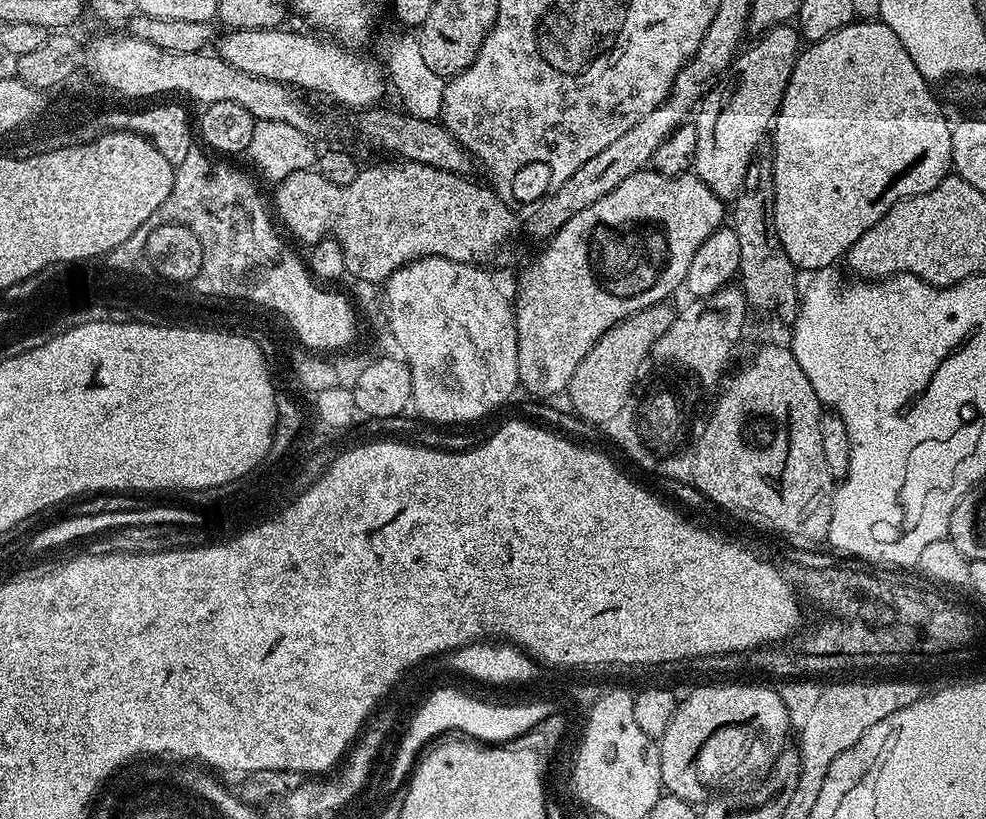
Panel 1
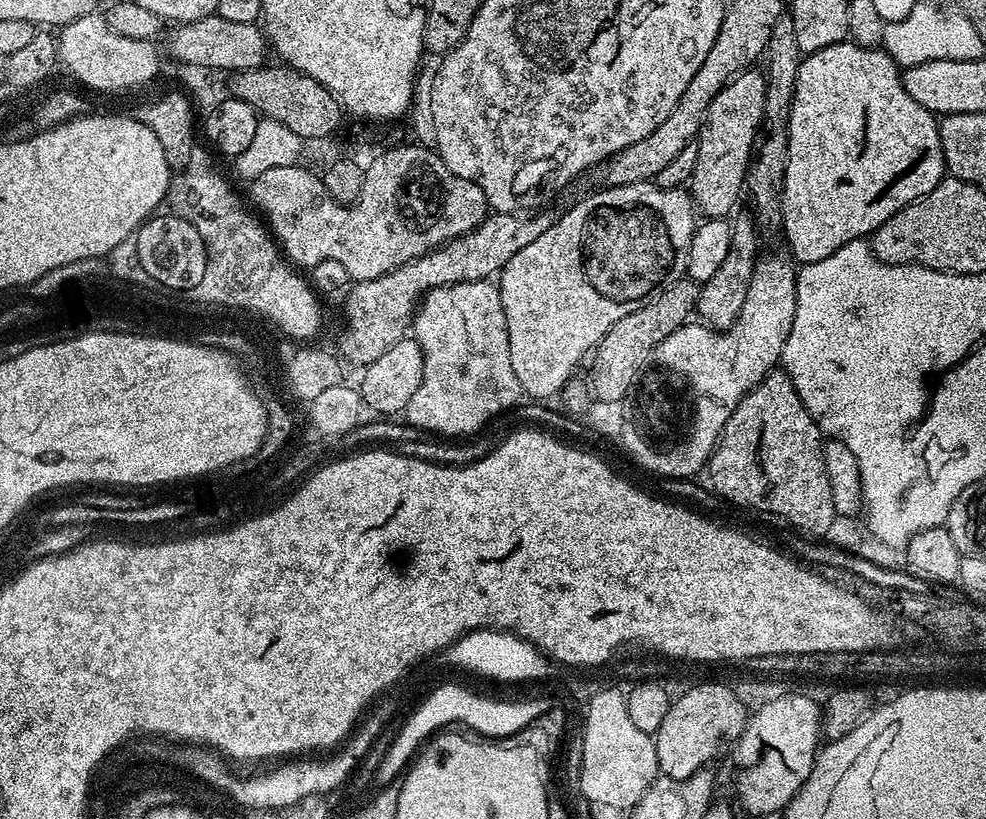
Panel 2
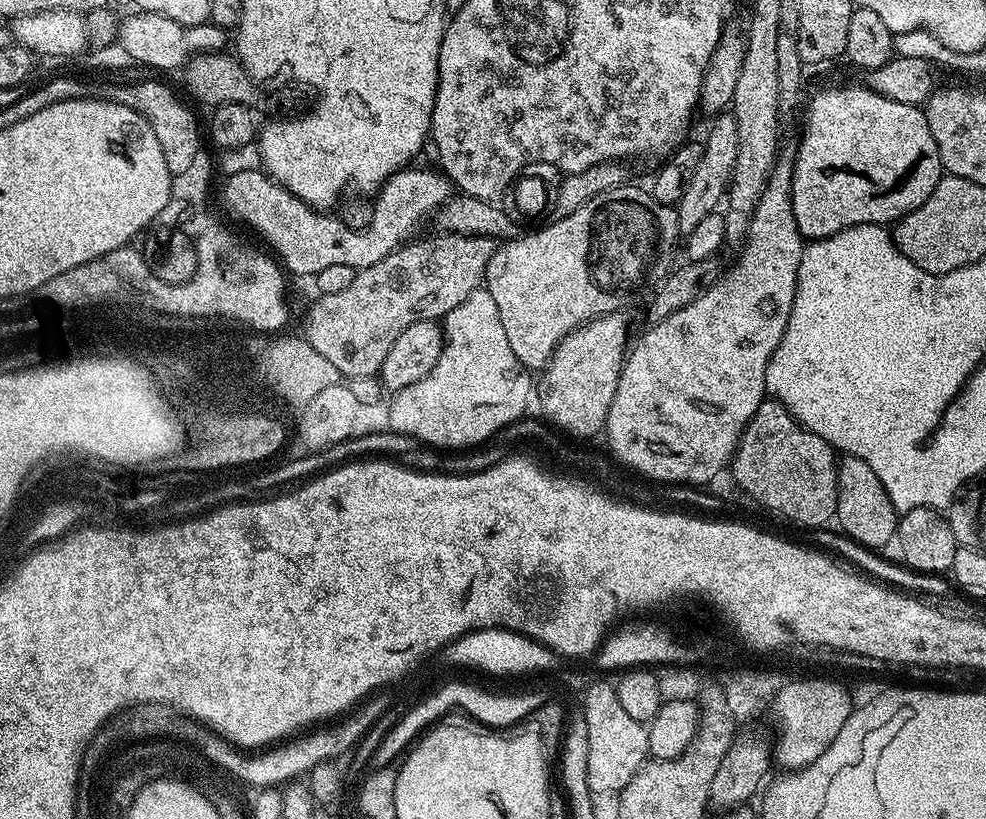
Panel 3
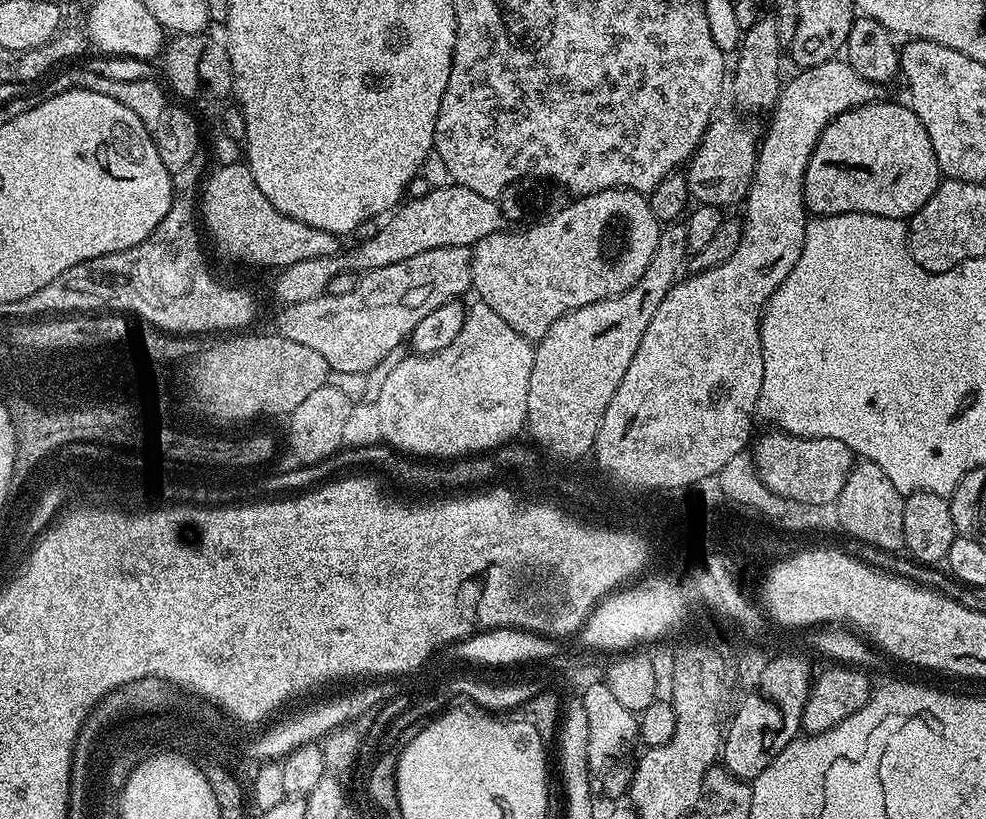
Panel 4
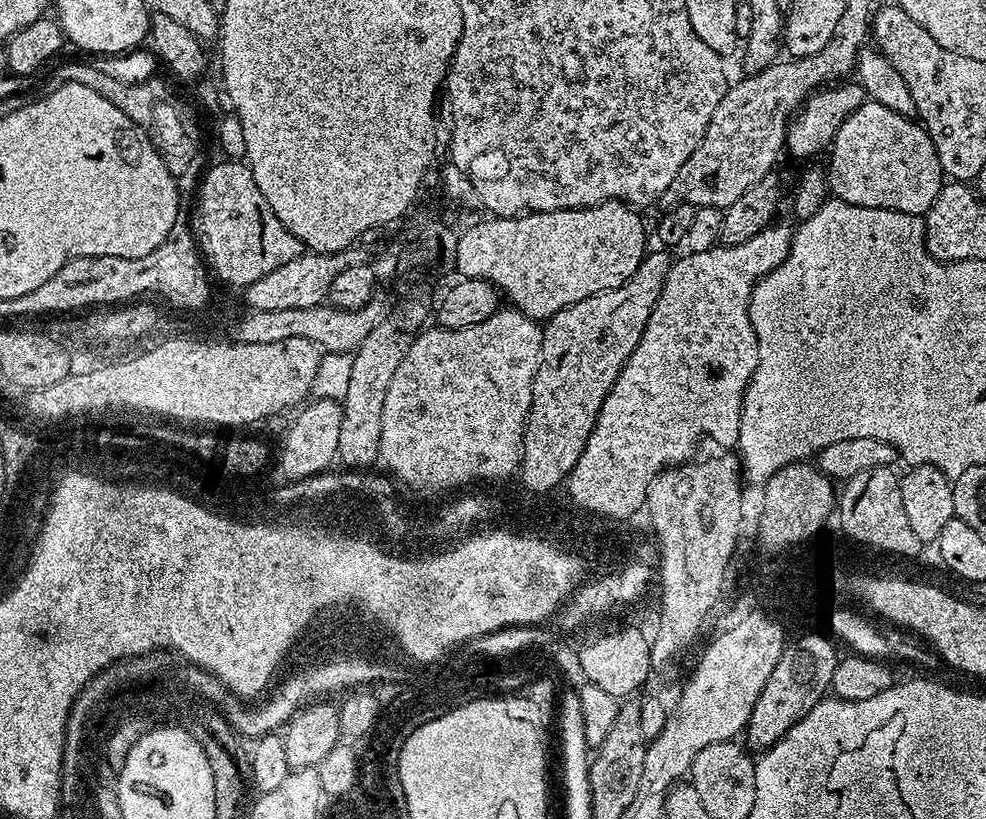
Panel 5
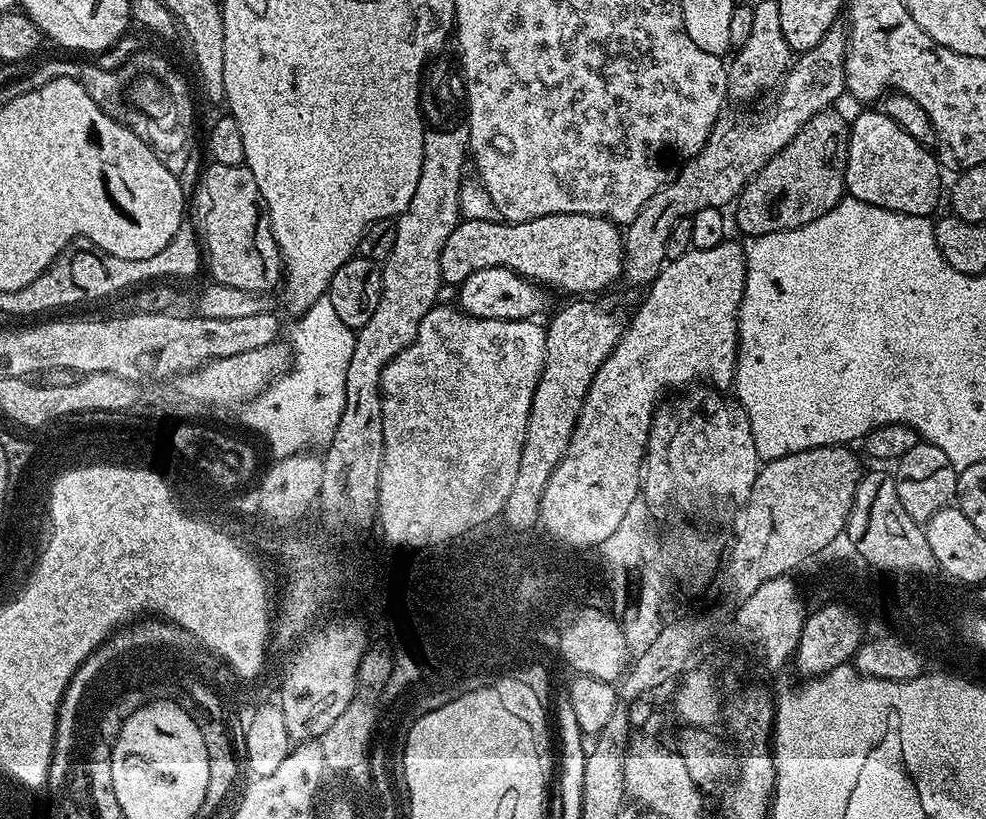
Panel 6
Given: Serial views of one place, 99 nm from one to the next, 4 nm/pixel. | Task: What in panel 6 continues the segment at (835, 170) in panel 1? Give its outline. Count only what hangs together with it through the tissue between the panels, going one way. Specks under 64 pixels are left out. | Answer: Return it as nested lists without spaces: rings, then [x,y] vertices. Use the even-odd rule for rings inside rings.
[[[884,111],[860,112],[856,120],[854,116],[848,129],[848,157],[844,175],[844,187],[851,199],[902,214],[931,217],[932,211],[940,204],[940,172],[942,165],[933,149],[914,142],[914,138],[910,138],[910,134],[906,134],[906,130],[902,130],[902,126],[898,126],[898,122],[894,122],[894,118],[890,118]]]

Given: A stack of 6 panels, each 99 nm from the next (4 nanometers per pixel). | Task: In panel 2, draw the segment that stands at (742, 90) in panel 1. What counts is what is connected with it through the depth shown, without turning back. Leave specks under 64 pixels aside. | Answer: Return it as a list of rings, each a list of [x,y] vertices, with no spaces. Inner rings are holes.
[[[747,70],[738,73],[710,102],[704,124],[698,135],[698,162],[690,181],[692,203],[704,218],[728,218],[746,188],[748,165],[754,155],[756,131],[764,118],[766,86],[763,71]]]

